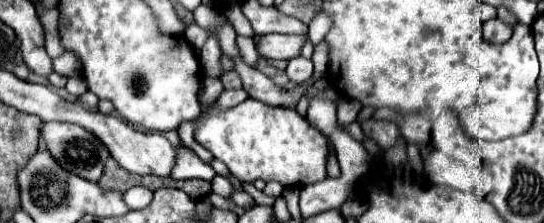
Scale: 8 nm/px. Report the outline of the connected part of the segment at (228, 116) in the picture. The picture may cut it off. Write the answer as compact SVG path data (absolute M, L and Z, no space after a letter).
M249 97L227 111L219 111L213 105L211 111L201 117L205 119L195 129L195 139L211 151L215 159L225 163L239 183L263 179L265 183L277 181L285 187L305 187L327 177L325 165L331 153L327 137L291 109L277 109Z

